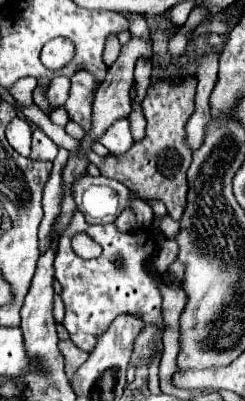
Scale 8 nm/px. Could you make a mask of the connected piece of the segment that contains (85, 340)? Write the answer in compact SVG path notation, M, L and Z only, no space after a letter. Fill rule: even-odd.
M77 210L63 230L59 240L59 252L55 258L55 278L61 284L61 298L65 304L63 326L69 332L69 340L83 352L91 352L97 338L109 328L109 324L121 314L139 316L145 324L155 324L165 330L161 292L157 280L147 270L153 254L157 250L157 240L149 238L147 230L137 230L133 234L119 232L115 224L87 226L85 216ZM77 232L87 232L103 248L103 254L93 260L79 258L71 248L71 238ZM113 248L113 250L111 250ZM117 248L117 250L115 250Z

